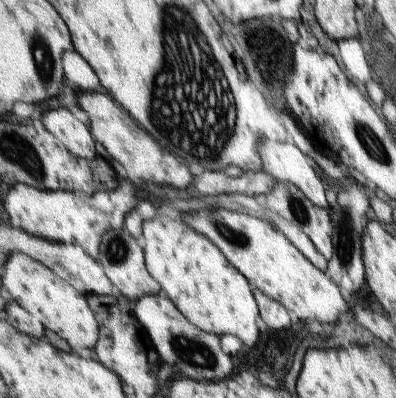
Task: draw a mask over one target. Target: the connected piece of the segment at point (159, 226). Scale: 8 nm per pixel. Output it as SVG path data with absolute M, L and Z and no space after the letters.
M156 209L156 215L142 225L145 253L149 253L149 269L161 281L161 292L181 305L181 313L205 332L238 337L242 345L259 343L259 309L248 279L224 256L224 252L204 234L186 226L181 215Z

